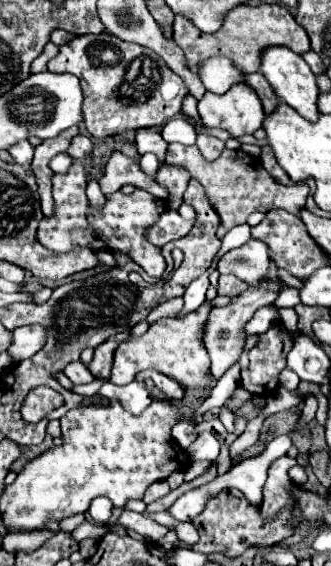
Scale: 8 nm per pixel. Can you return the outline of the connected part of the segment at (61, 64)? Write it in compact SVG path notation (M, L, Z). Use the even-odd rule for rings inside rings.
M107 32L75 36L59 48L59 54L49 62L49 70L57 74L69 72L81 80L85 126L95 138L119 136L141 128L159 128L181 112L181 98L187 94L185 82L153 50L117 40L117 36ZM135 58L145 58L145 70L141 68L141 74L135 76L131 84L125 84L125 70Z

